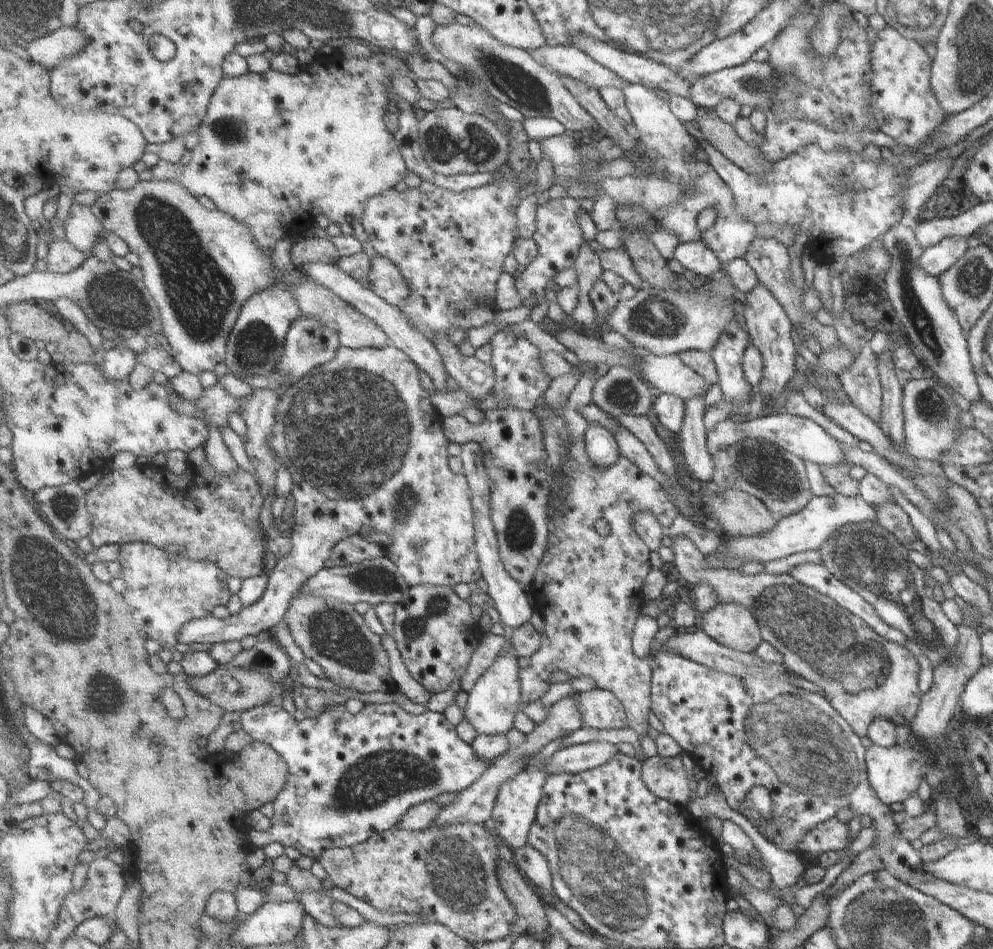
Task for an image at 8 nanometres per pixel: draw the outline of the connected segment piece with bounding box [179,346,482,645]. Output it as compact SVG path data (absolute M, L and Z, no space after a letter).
M341 346L337 350L335 360L311 370L309 374L305 374L297 384L293 384L283 396L281 396L281 404L277 406L277 424L273 428L273 436L271 436L271 446L277 452L277 458L282 464L287 466L292 481L291 492L294 498L294 520L292 526L295 532L291 532L289 537L293 542L293 550L291 556L281 558L276 561L276 565L268 575L268 585L263 594L263 598L253 604L242 608L238 614L231 615L225 619L217 617L209 617L204 619L193 620L189 624L183 626L181 634L179 634L179 642L185 644L195 644L197 642L215 645L217 643L226 643L229 641L242 641L246 636L258 636L271 632L271 628L282 625L284 623L285 614L291 600L294 599L305 586L309 578L313 578L319 570L326 567L327 560L330 559L331 550L335 545L346 537L359 535L363 528L371 528L391 536L393 541L391 544L383 544L386 550L385 556L389 557L399 568L399 572L403 574L403 578L407 580L410 586L420 584L432 584L435 586L452 587L455 584L471 584L471 582L479 582L482 578L481 564L479 564L479 554L477 554L477 528L475 528L475 510L473 508L473 496L471 496L471 488L465 475L457 475L449 468L449 440L444 429L444 417L435 410L435 406L431 402L429 392L423 388L421 378L419 378L419 365L414 360L397 347L389 346L382 349L375 347L363 347L360 349L352 349Z

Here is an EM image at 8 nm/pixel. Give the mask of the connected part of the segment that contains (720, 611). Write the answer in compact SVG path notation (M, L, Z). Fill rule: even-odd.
M718 602L705 614L700 614L698 627L711 640L741 653L753 652L762 642L755 616L735 602Z

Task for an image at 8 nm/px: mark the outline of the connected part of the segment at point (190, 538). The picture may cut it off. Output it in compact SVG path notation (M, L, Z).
M205 444L199 446L204 452L201 468L188 462L188 467L179 476L193 476L193 502L187 500L183 494L173 492L171 486L161 478L161 474L147 474L147 466L131 466L110 470L105 473L103 480L87 491L87 508L93 519L93 530L88 538L94 550L105 545L143 542L153 544L167 554L182 556L194 561L211 561L219 565L230 577L247 578L264 574L264 551L267 549L264 524L259 519L261 506L265 503L261 488L256 480L241 467L231 474L219 474L207 461Z

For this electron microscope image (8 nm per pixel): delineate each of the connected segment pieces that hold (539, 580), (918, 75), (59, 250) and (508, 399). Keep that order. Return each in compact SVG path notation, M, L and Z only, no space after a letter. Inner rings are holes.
M589 366L589 369L584 369L583 374L580 376L578 380L577 386L571 392L571 396L569 397L569 404L566 404L563 409L563 415L565 416L565 422L567 422L567 426L569 426L569 436L571 436L571 444L569 444L569 450L571 450L571 454L567 456L567 462L565 462L565 466L563 466L563 476L561 476L561 480L563 480L563 484L552 484L551 494L549 494L549 518L550 520L550 543L548 544L548 549L545 551L545 556L543 557L542 564L539 566L537 570L537 574L535 574L535 579L533 580L532 586L532 595L535 599L536 610L538 614L543 618L544 627L543 634L547 637L546 639L542 639L542 645L537 652L532 657L519 657L519 682L521 682L521 690L523 694L523 703L525 702L537 702L537 700L542 700L543 696L547 694L547 691L550 689L551 683L551 674L553 674L552 669L561 670L561 672L565 672L570 674L572 677L578 676L591 676L594 682L596 683L596 687L605 688L605 690L611 690L618 697L619 700L622 701L625 711L628 716L628 724L630 728L632 728L639 737L647 736L649 734L649 713L652 711L652 670L651 666L649 666L649 662L647 659L640 659L638 656L635 656L634 650L634 632L635 632L635 622L637 622L637 618L639 618L639 614L641 614L641 608L643 608L645 604L645 593L644 586L647 580L647 575L651 572L651 558L649 558L650 548L639 538L639 534L635 532L635 528L633 528L633 516L635 514L639 514L639 512L651 512L659 522L665 527L669 528L673 522L675 522L675 518L677 518L678 510L675 504L673 504L673 499L666 493L662 484L659 484L658 480L655 480L655 477L649 476L649 474L644 473L642 469L639 468L638 465L633 464L631 460L629 460L626 456L621 455L621 458L611 466L611 468L599 468L599 466L595 466L593 462L591 462L591 458L589 458L589 454L587 454L586 447L586 430L588 429L589 423L587 422L587 418L581 414L581 408L585 408L587 404L593 403L593 390L594 386L597 384L599 378L597 375L601 374L602 371L599 368L595 368ZM599 520L605 520L609 525L610 531L608 536L601 536L599 532L597 532L597 522Z
M884 27L875 34L875 41L871 46L871 96L869 104L872 117L875 118L879 130L910 149L923 148L923 140L931 136L937 126L949 118L939 108L931 88L929 88L929 75L932 58L935 55L935 42L917 44L895 32L894 28Z
M61 240L51 244L45 261L49 271L67 274L81 268L87 262L87 257L88 255L81 252L74 244Z
M508 326L494 334L489 342L492 347L491 362L497 380L493 396L505 406L517 407L522 411L534 411L539 400L546 395L547 389L554 382L554 378L545 372L541 364L542 349L531 344L527 338L515 336Z

